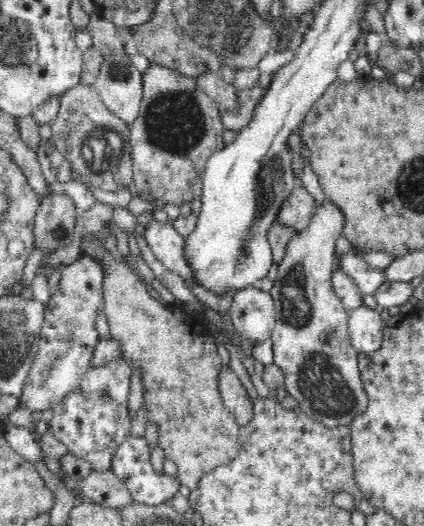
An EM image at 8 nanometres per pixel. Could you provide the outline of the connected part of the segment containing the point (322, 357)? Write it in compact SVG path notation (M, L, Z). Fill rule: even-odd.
M325 199L312 217L310 224L289 238L285 245L284 259L278 265L278 278L270 290L275 304L275 328L270 335L272 341L273 363L284 373L284 385L289 396L294 398L305 415L311 416L326 427L348 425L354 416L364 412L368 406L364 388L361 387L358 371L357 352L351 343L347 330L347 312L333 292L332 277L337 266L333 262L335 241L342 235L344 215L340 214L334 203Z

